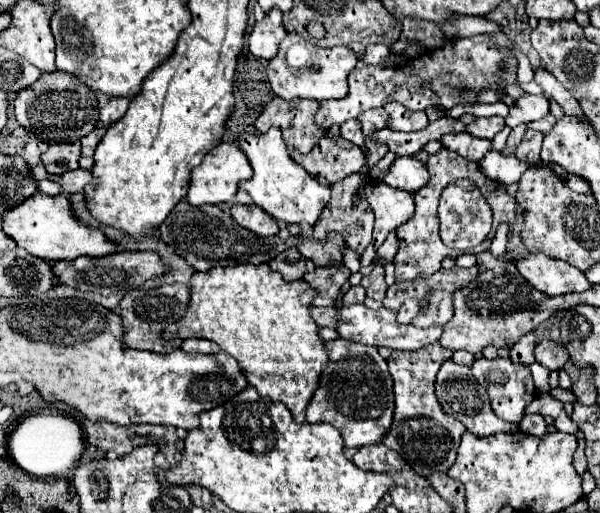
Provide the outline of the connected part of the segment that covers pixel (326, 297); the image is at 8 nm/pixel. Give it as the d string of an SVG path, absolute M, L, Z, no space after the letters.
M341 266L337 270L333 268L315 268L313 272L307 272L303 276L305 282L311 284L311 288L317 290L317 296L313 298L315 306L333 306L335 298L341 292L343 282L347 282L351 276L351 270Z

